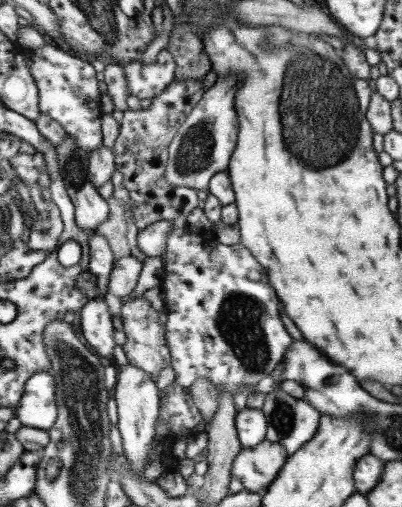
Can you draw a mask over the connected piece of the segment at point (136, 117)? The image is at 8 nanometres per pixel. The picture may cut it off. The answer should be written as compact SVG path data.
M204 76L201 80L174 80L164 92L157 95L148 108L134 111L128 108L124 112L123 120L120 123L119 136L114 143L113 152L115 153L117 169L123 174L122 185L129 192L129 198L135 203L133 208L124 204L124 208L131 211L131 215L135 221L135 225L139 230L146 229L149 225L157 221L167 219L176 222L183 219L186 215L190 215L190 211L194 211L200 205L200 197L198 190L191 187L173 186L167 180L167 165L169 162L169 147L177 137L180 126L191 115L195 105L202 99L207 90L204 85Z

